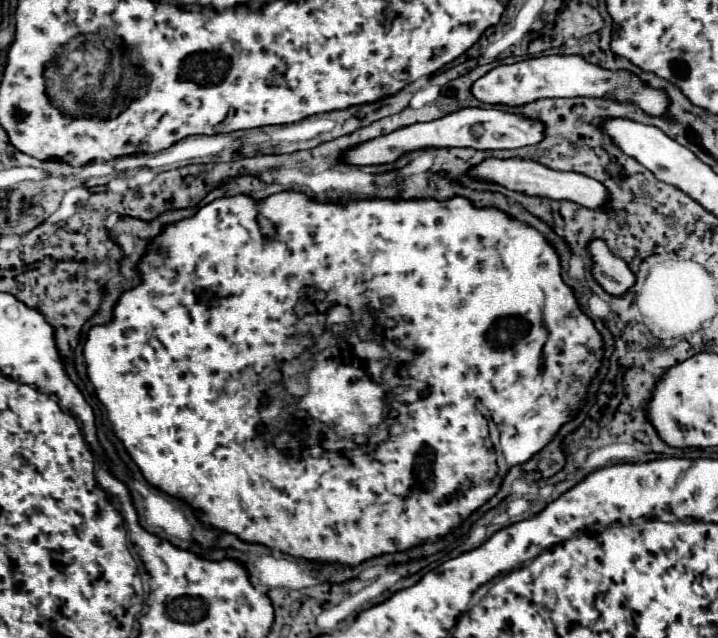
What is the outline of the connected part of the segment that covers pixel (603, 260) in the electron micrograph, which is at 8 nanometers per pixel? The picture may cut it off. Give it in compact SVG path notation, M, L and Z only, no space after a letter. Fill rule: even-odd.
M603 239L591 241L591 245L587 245L587 251L593 261L591 273L607 293L623 295L635 283L635 275L631 273L627 263L617 257Z

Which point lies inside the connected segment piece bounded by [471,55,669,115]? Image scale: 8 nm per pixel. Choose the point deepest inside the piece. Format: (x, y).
(557, 75)

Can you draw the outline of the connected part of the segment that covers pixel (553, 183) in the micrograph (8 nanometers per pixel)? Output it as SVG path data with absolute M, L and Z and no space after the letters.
M489 157L489 159L481 161L479 165L471 167L469 175L479 179L479 181L497 183L505 189L519 191L525 195L547 197L547 199L567 199L567 201L575 201L575 203L589 207L589 209L601 209L601 205L607 201L607 191L599 181L585 177L581 173L555 171L555 169L549 169L549 167L545 167L537 161L529 161L529 159L495 159L495 157Z

